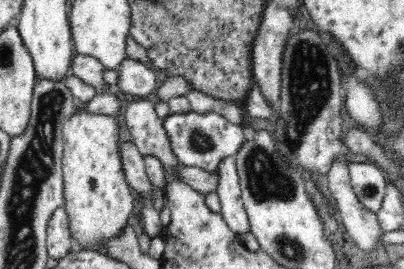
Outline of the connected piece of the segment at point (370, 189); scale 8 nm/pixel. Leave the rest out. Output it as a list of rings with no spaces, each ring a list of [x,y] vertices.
[[[374,162],[347,164],[354,192],[372,212],[378,212],[384,198],[388,176]]]

